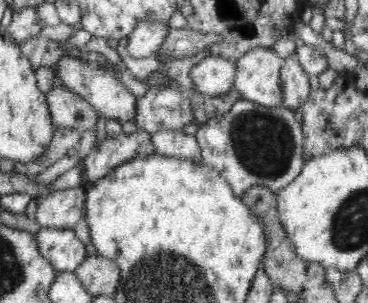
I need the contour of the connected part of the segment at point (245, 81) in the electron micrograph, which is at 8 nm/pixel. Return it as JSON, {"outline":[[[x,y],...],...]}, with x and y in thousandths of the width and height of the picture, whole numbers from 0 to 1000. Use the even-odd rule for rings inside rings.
{"outline":[[[693,155],[639,198],[636,287],[658,323],[736,356],[769,356],[761,238],[769,191],[745,168]]]}

